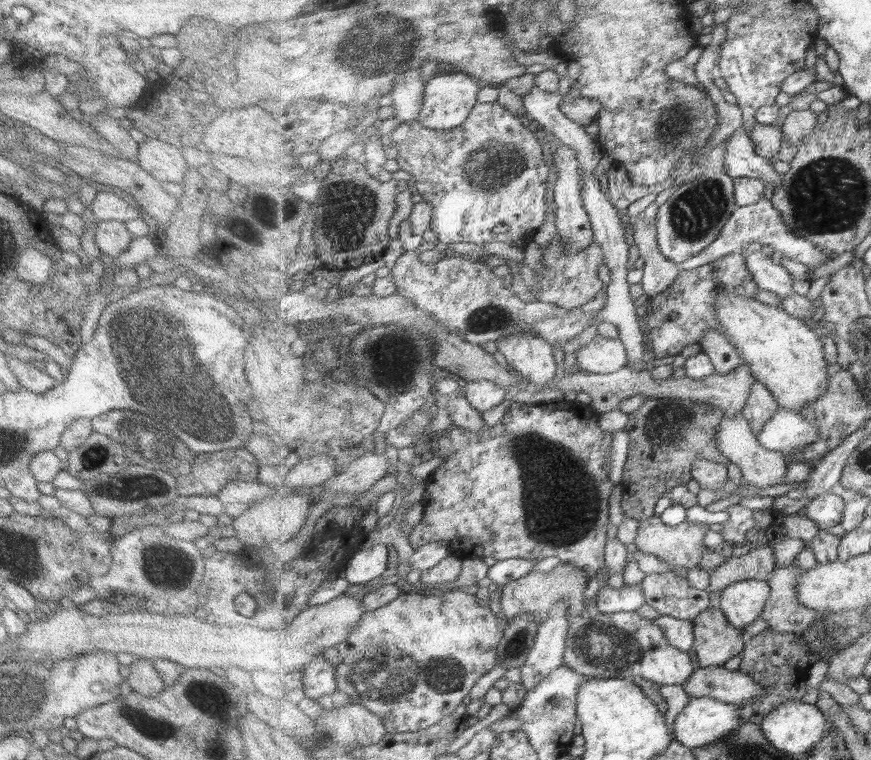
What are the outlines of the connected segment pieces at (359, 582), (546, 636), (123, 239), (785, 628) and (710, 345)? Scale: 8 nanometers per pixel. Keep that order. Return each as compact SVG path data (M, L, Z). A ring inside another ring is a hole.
M379 544L355 553L343 572L351 587L355 588L379 581L387 566L389 566L389 548L385 544Z
M559 602L551 616L540 624L537 638L531 647L526 663L520 667L521 684L527 692L537 686L554 670L565 664L568 634L574 619L567 616L569 602Z
M109 220L95 222L93 234L94 243L99 252L109 256L112 260L121 254L131 239L123 223Z
M793 565L787 568L777 567L769 577L767 582L772 592L763 615L759 617L760 620L767 622L767 629L799 635L809 631L811 625L819 621L821 613L799 602L797 579L805 572L803 568Z
M710 330L700 347L711 358L717 374L729 374L744 362L729 336L718 330Z

